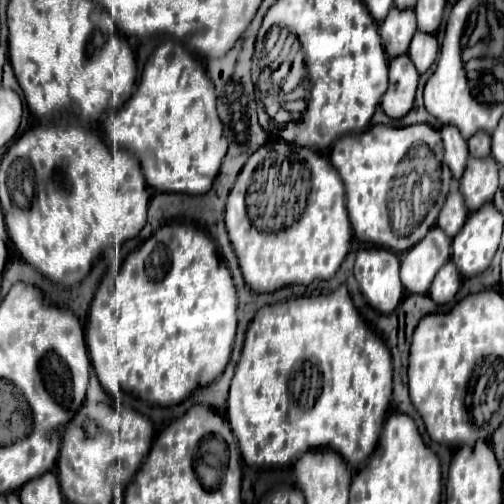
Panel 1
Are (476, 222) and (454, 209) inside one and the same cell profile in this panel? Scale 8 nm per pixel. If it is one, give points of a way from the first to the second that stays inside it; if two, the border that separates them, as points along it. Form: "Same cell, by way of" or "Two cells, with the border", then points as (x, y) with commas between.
Two cells, with the border (452, 239), (457, 235), (457, 232), (461, 231), (463, 224), (465, 224), (468, 216), (468, 211)

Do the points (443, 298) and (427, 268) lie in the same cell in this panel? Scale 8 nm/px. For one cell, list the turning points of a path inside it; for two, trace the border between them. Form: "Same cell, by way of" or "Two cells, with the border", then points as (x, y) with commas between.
Two cells, with the border (428, 294), (439, 268), (451, 259)

